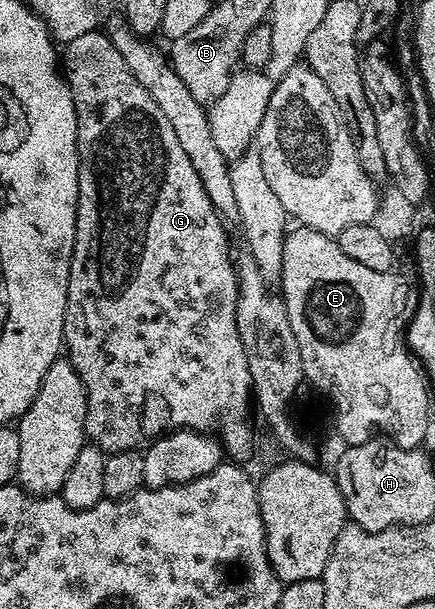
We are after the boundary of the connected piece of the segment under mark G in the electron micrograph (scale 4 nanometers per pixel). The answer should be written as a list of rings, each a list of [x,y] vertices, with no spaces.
[[[97,30],[74,38],[74,42],[63,45],[62,71],[74,98],[74,114],[78,118],[78,146],[80,147],[80,169],[78,170],[78,202],[76,203],[76,241],[70,262],[68,279],[68,301],[64,315],[64,348],[66,359],[82,378],[82,386],[88,392],[88,409],[84,419],[84,435],[105,454],[130,452],[145,443],[144,428],[156,430],[179,430],[190,428],[207,433],[215,430],[218,439],[232,462],[244,462],[252,452],[252,424],[248,421],[248,407],[254,404],[250,366],[246,360],[246,350],[238,332],[236,303],[238,302],[238,278],[232,248],[228,245],[228,232],[225,221],[216,212],[206,194],[206,186],[198,178],[198,172],[186,158],[186,150],[178,143],[174,126],[166,119],[166,114],[158,110],[158,102],[138,86],[138,78],[130,74],[118,46],[114,46],[107,31]]]

